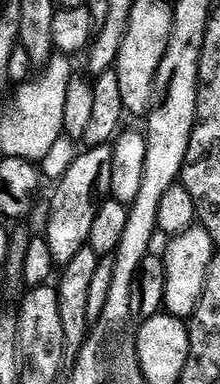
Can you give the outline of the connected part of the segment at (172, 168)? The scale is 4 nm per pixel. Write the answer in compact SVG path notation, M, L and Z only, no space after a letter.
M181 84L175 88L167 108L160 110L156 107L149 118L149 144L145 146L144 176L141 179L139 194L135 202L130 205L127 226L113 256L115 264L109 276L115 281L115 294L119 296L119 302L125 302L125 298L121 296L127 294L127 286L135 286L137 272L152 249L151 242L158 229L159 203L167 190L176 184L185 165L193 141L193 129L199 118L200 104L201 96L193 96L193 92L189 94L189 90L183 88Z

